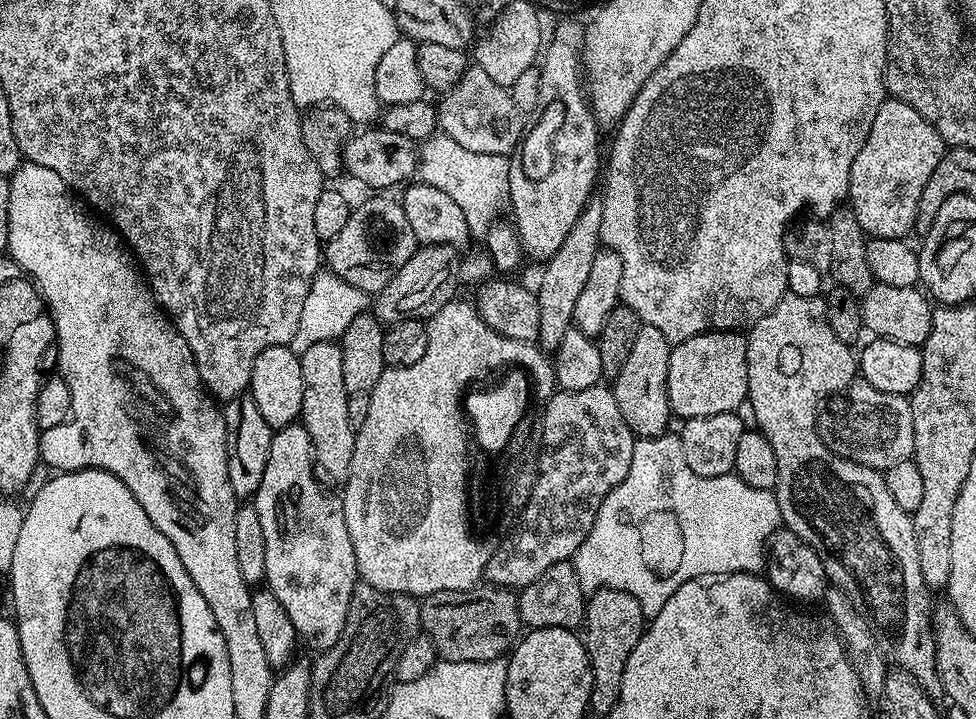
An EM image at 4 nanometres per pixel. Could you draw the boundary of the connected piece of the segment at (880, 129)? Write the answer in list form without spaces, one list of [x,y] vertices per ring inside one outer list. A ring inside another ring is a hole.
[[[891,98],[878,106],[874,126],[862,150],[858,150],[854,166],[850,166],[846,197],[865,234],[877,240],[902,240],[909,235],[907,232],[915,229],[918,198],[922,198],[922,190],[926,190],[926,182],[930,182],[930,174],[934,174],[945,151],[946,145],[938,130],[934,130],[914,106]]]

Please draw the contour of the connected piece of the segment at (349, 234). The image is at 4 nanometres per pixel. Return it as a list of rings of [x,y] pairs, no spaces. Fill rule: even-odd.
[[[372,194],[369,200],[364,200],[353,207],[350,219],[338,238],[327,241],[322,248],[322,256],[326,268],[331,275],[341,276],[350,286],[369,294],[379,294],[390,282],[390,278],[416,253],[418,241],[414,238],[414,230],[410,230],[410,222],[406,222],[406,210],[399,199],[391,200],[388,194]]]

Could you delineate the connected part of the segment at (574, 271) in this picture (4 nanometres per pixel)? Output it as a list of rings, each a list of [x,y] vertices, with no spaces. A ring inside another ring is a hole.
[[[593,198],[586,202],[582,214],[578,214],[578,222],[574,222],[570,234],[566,234],[566,242],[558,246],[558,250],[543,265],[544,273],[540,276],[540,288],[535,289],[538,298],[538,344],[545,353],[555,353],[568,329],[574,325],[574,306],[578,302],[578,294],[582,294],[582,286],[586,286],[588,275],[594,258],[601,250],[600,231],[602,230],[602,199]]]

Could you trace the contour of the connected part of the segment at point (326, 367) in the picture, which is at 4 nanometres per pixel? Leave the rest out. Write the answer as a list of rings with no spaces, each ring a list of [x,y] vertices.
[[[327,340],[299,353],[299,358],[304,379],[299,423],[304,425],[306,434],[310,434],[315,463],[319,467],[321,464],[334,479],[343,481],[354,458],[356,429],[350,422],[349,395],[346,381],[342,379],[342,350],[337,341]]]

